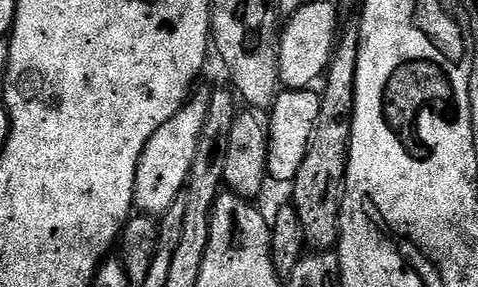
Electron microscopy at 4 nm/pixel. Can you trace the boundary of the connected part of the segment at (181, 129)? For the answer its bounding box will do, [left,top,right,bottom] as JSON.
[135,95,208,215]

